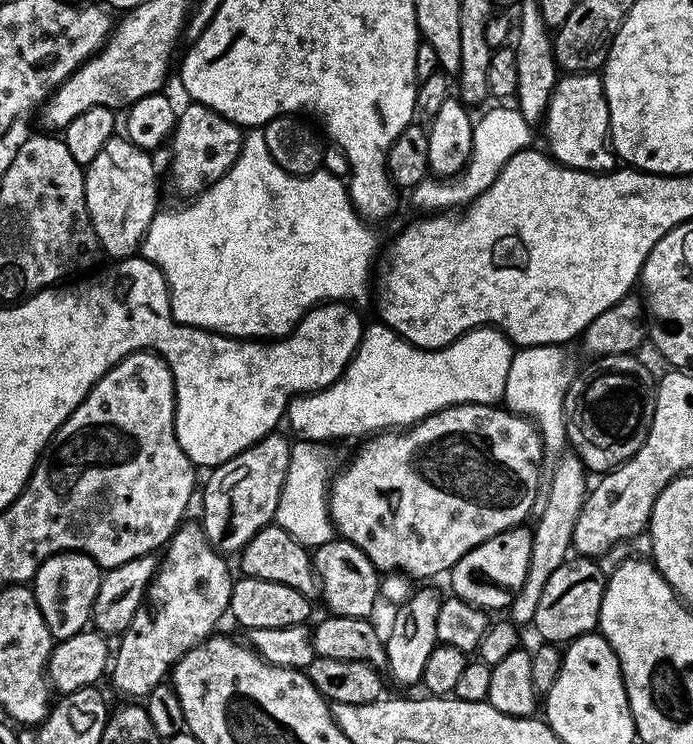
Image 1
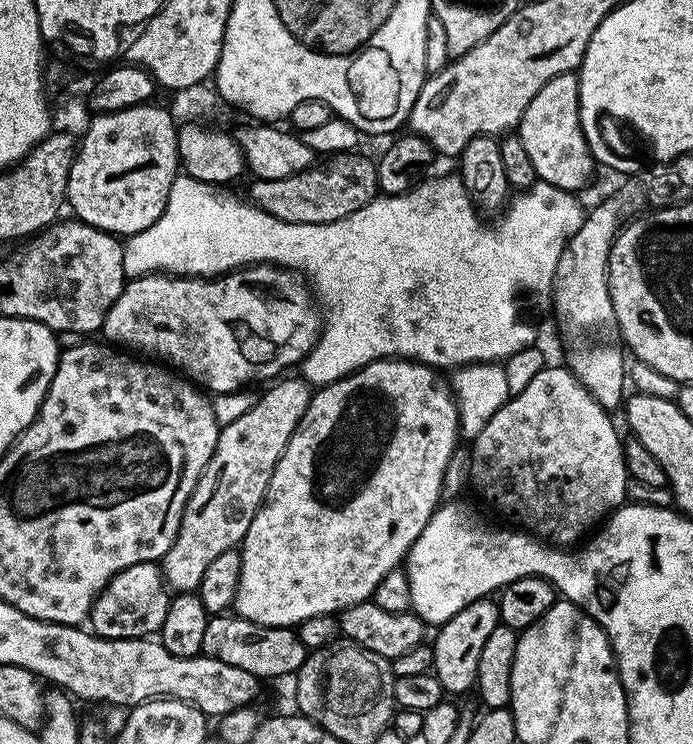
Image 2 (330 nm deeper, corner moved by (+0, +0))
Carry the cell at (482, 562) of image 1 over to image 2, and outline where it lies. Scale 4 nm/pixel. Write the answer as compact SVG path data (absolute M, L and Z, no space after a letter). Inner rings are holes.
M485 598L470 602L454 618L450 618L445 624L439 625L436 640L432 645L432 667L434 675L438 678L440 687L445 693L464 692L476 683L478 674L478 658L482 658L482 646L486 646L486 638L494 634L494 630L500 623L500 605L495 599Z

